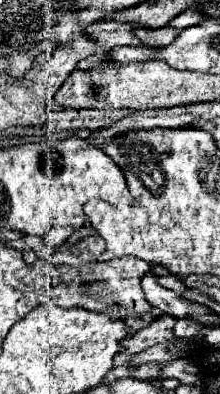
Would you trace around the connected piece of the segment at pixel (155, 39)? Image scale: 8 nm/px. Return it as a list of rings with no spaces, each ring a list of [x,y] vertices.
[[[166,27],[162,29],[154,29],[154,31],[144,31],[144,29],[134,29],[134,35],[144,43],[144,45],[154,45],[154,47],[162,47],[174,41],[174,37],[178,35],[178,31],[166,31]]]

